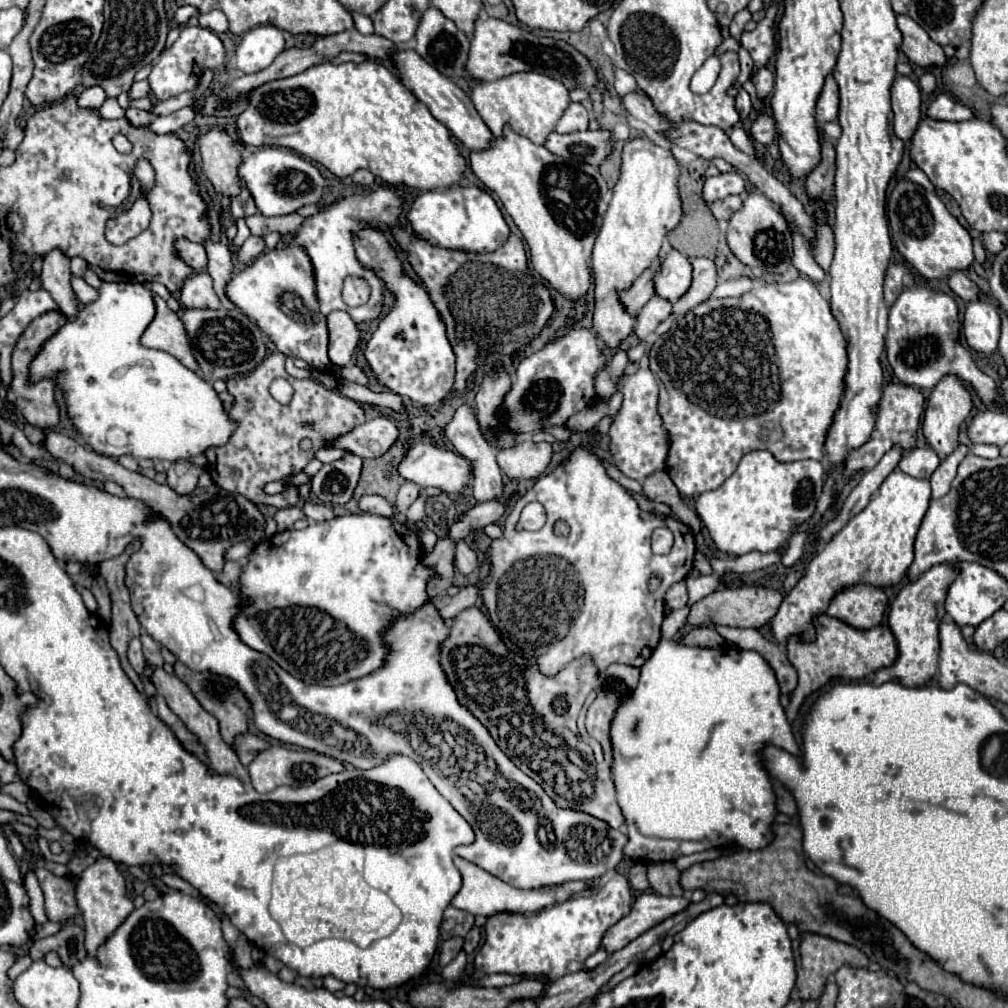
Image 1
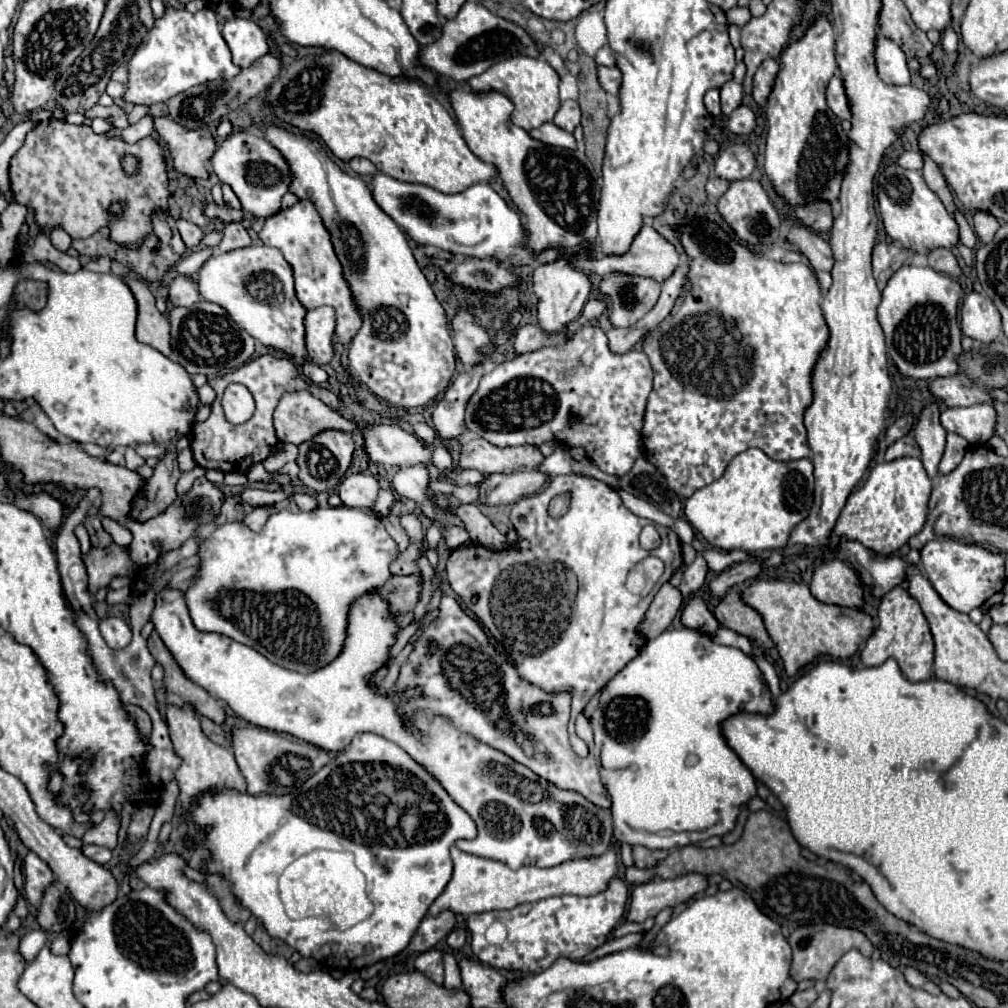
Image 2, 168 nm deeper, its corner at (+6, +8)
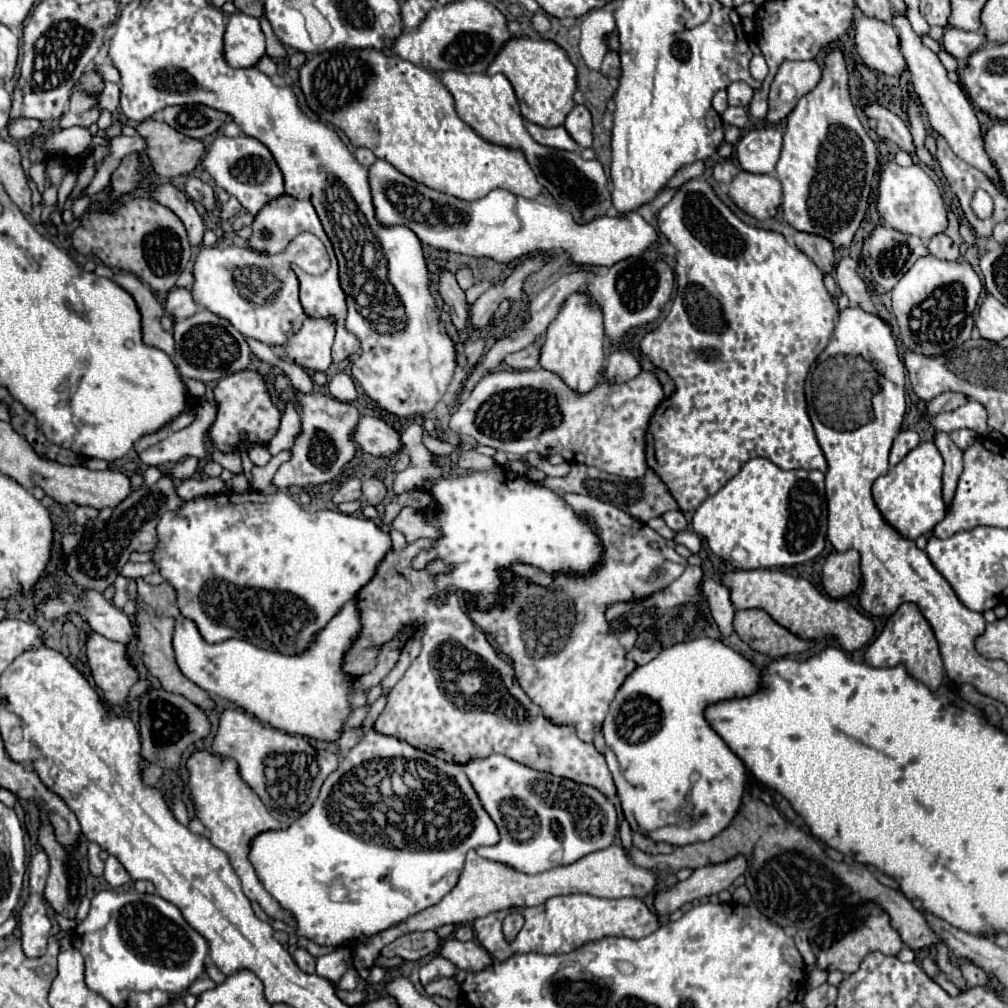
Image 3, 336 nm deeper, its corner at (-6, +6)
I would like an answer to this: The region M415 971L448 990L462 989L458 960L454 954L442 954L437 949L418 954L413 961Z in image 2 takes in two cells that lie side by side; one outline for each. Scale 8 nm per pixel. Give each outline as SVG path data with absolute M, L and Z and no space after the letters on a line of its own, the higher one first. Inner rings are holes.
M437 949L418 954L413 961L415 971L421 972L429 980L439 986L444 986L444 967L442 952Z
M442 954L444 967L444 987L448 990L462 989L462 978L458 960L454 954Z

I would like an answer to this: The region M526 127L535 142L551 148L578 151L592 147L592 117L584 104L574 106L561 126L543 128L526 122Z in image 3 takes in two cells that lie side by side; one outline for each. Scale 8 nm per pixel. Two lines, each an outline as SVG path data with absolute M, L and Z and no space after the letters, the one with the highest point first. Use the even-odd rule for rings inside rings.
M584 104L574 106L565 118L563 127L581 149L592 147L592 117Z
M526 122L526 127L532 139L535 142L539 142L539 144L551 146L551 148L557 148L558 150L581 150L581 147L575 143L575 140L572 140L571 135L569 135L569 132L567 132L567 129L563 125L553 128L543 128L543 126Z

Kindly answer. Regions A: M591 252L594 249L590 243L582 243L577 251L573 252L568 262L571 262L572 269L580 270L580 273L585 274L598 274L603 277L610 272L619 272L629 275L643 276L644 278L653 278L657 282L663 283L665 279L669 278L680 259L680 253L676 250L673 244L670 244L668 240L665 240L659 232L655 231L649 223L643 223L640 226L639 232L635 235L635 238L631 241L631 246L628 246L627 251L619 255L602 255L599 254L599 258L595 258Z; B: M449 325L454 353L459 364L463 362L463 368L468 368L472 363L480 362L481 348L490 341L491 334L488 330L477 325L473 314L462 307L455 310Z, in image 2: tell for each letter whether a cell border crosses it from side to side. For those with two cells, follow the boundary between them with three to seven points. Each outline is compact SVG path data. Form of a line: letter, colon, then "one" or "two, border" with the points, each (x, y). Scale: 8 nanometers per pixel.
A: one
B: one

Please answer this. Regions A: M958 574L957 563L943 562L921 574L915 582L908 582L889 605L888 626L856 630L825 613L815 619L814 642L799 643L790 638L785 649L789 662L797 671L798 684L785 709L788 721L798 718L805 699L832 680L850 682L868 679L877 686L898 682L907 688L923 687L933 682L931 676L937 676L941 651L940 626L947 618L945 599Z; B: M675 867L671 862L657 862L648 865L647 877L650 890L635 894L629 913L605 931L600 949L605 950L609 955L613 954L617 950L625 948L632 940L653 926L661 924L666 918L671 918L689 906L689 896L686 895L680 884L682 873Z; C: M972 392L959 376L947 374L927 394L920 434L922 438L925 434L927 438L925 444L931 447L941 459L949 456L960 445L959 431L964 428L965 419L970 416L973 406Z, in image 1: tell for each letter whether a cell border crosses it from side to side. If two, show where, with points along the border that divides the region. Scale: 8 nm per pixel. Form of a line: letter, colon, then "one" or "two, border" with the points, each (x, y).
A: two, border (888, 625), (896, 640), (898, 654), (893, 663), (886, 667), (881, 667), (871, 679)
B: two, border (650, 890), (663, 895), (685, 895)
C: one

